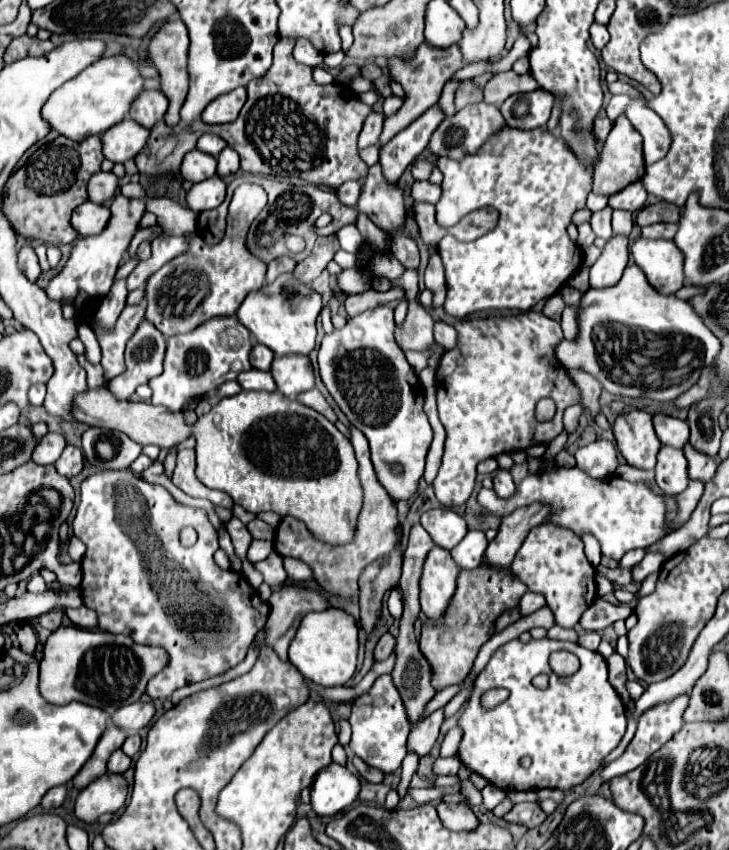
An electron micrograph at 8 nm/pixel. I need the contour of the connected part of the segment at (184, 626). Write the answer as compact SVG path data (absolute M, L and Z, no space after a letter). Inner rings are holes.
M129 470L99 472L83 480L81 504L73 520L73 532L87 546L81 560L81 594L83 604L97 612L97 628L111 634L131 636L137 644L161 646L171 656L171 664L147 684L147 696L151 700L167 700L177 688L221 676L229 668L237 666L245 658L255 634L267 622L269 604L257 596L257 590L251 588L245 578L243 588L239 588L241 576L233 570L221 570L215 564L213 554L219 550L219 542L207 512L203 508L179 504L167 488L147 484ZM183 526L193 526L199 534L197 544L191 548L183 548L179 544L179 530ZM187 574L193 574L191 578L199 588L195 584L193 588L187 588L185 584L181 588L177 586L177 580L189 578Z

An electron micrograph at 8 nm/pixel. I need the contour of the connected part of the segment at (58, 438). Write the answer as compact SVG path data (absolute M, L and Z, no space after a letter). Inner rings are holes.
M49 432L37 442L31 460L37 464L55 464L55 460L61 456L63 448L65 448L65 438L61 434Z

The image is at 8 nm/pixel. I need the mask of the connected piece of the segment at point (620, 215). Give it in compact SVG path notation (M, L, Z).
M615 210L613 212L613 230L621 230L621 234L629 236L633 228L633 214L627 210Z

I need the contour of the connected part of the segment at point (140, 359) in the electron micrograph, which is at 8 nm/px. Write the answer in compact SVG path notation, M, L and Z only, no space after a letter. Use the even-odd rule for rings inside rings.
M149 320L139 324L133 338L127 342L127 370L111 380L111 392L117 396L117 400L129 400L137 386L147 384L151 378L163 372L165 342L167 338Z

